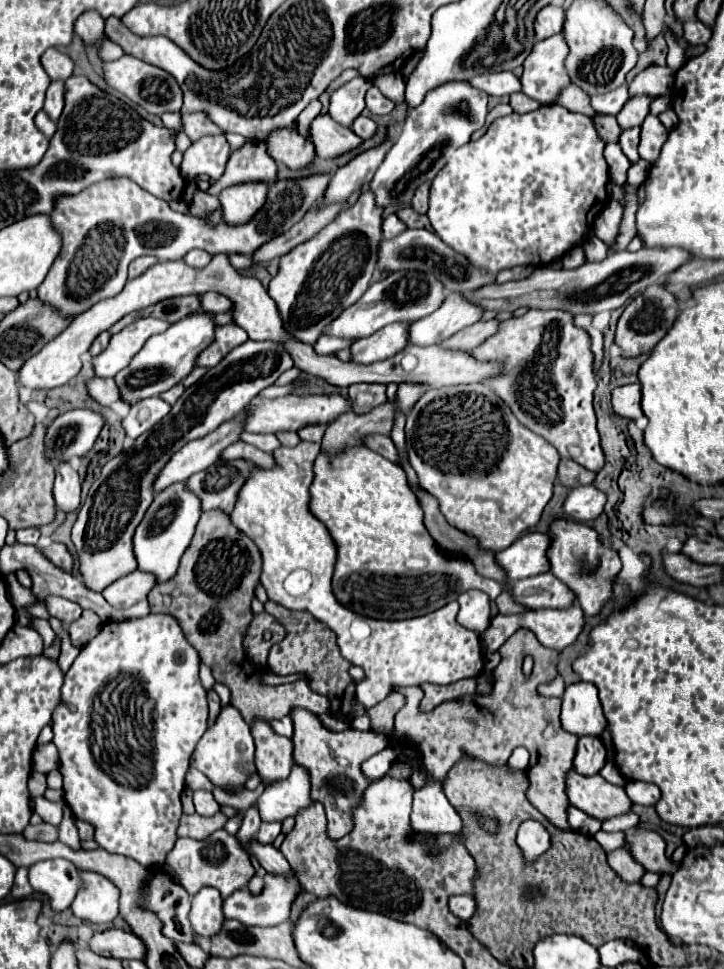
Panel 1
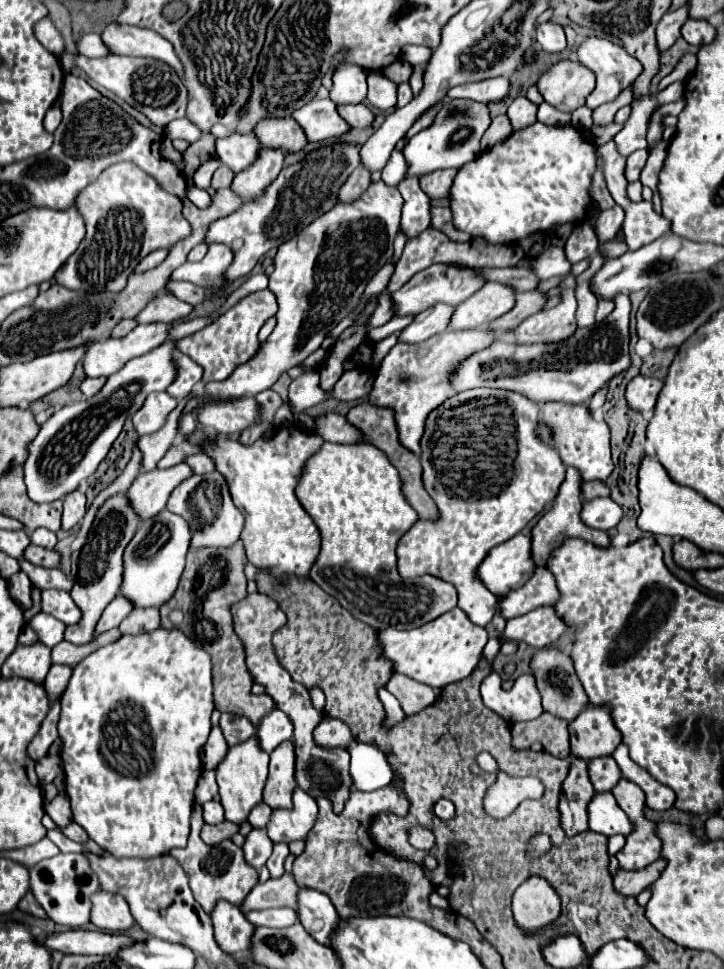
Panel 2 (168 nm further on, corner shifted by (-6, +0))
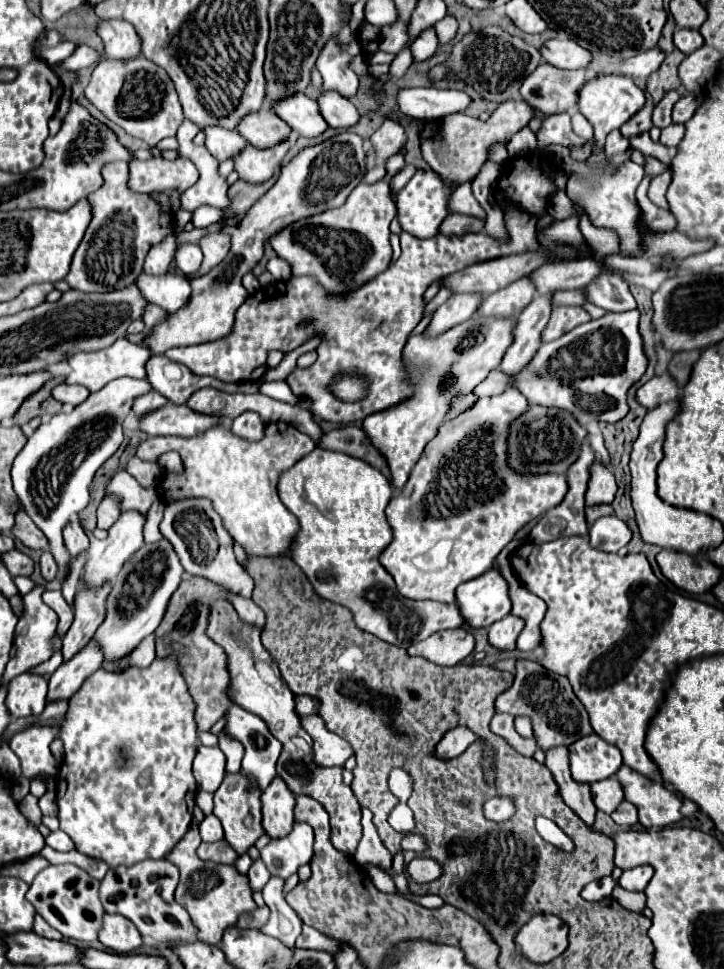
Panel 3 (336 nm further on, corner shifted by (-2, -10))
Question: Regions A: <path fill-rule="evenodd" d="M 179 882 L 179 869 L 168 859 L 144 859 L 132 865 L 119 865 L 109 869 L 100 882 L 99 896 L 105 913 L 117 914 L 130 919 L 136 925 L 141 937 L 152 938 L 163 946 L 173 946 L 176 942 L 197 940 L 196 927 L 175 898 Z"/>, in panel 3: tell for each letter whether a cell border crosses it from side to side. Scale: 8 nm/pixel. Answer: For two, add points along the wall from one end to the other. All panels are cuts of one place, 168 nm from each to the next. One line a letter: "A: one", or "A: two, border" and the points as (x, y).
A: one

